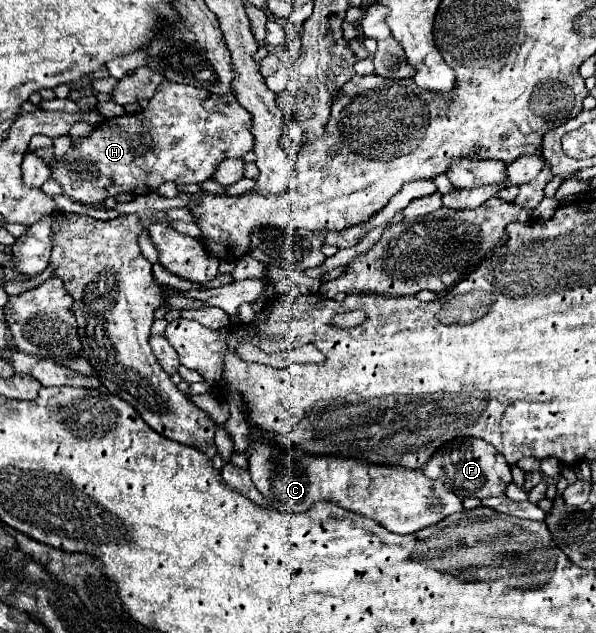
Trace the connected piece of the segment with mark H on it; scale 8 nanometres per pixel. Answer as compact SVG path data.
M161 82L149 106L135 114L123 114L117 118L107 118L93 128L85 138L77 138L73 146L63 154L63 158L51 168L51 178L61 184L63 192L75 202L87 206L101 206L109 196L117 194L149 194L155 192L163 182L181 184L201 184L211 178L215 168L225 158L239 158L253 148L251 136L251 114L237 104L235 96L217 96L205 92L205 88L195 88L187 84Z

